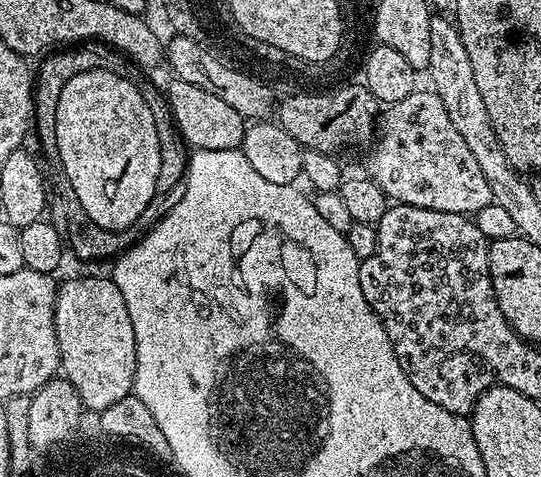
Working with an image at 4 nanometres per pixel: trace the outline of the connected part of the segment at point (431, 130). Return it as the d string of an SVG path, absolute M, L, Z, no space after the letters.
M414 89L403 102L388 105L379 120L379 135L369 150L364 175L378 184L390 201L468 216L493 203L491 186L479 162L452 125L443 100L430 89Z

